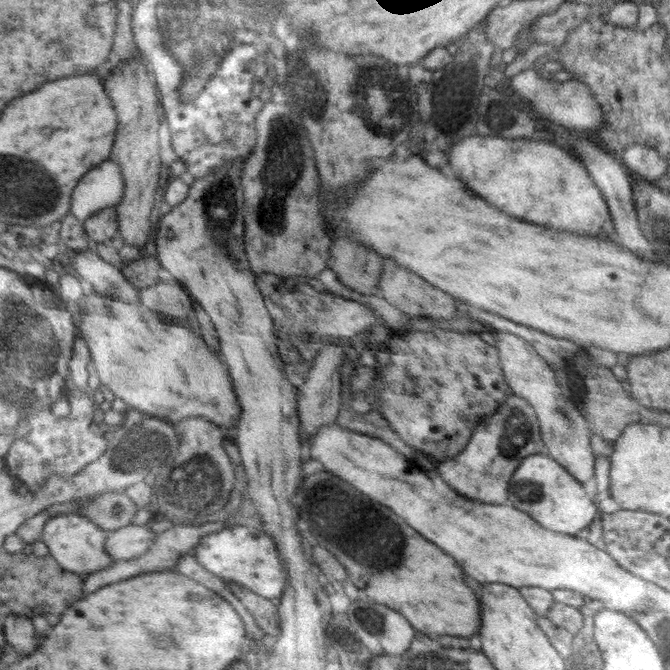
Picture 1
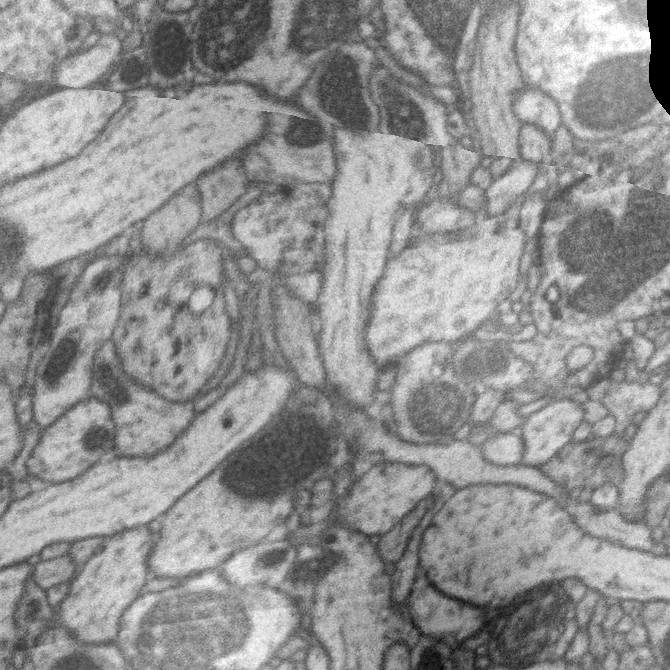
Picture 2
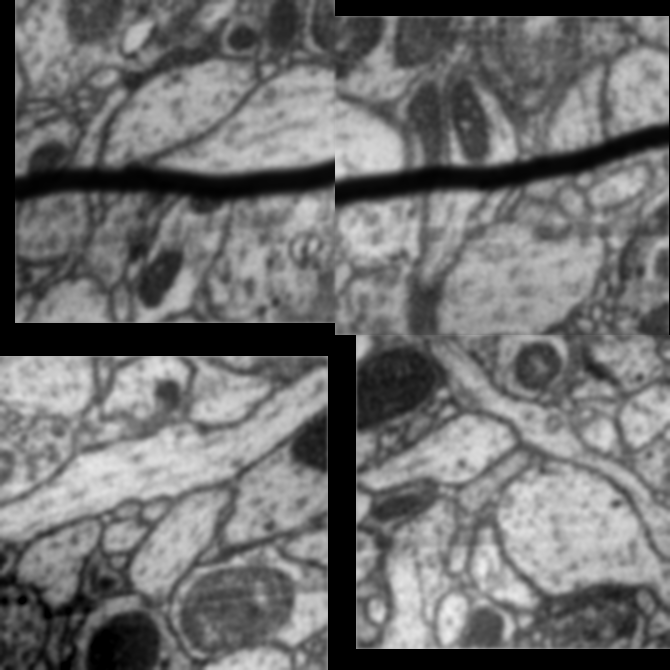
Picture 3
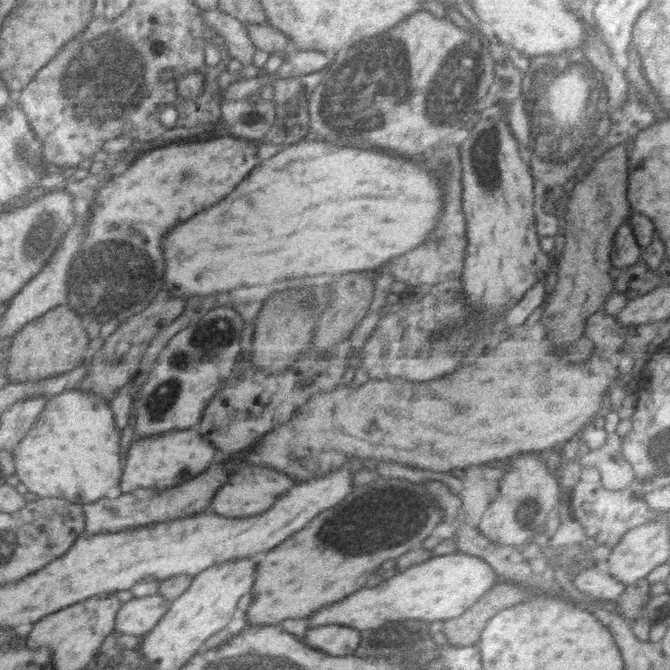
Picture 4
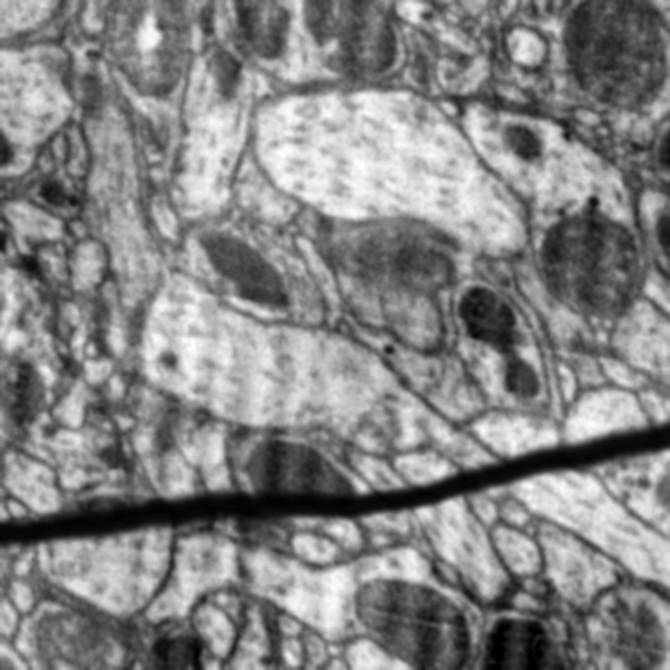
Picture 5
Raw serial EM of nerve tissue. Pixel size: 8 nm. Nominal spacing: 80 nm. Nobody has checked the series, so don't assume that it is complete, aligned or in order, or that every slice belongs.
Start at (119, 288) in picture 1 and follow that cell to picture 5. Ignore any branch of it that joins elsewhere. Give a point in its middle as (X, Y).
(31, 226)

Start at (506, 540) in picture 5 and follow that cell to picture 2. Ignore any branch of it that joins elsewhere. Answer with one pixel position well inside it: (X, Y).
(58, 570)

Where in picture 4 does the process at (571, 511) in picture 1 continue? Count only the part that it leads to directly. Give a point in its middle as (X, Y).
(157, 462)

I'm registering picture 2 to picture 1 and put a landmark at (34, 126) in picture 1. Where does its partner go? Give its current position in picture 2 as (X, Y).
(586, 29)

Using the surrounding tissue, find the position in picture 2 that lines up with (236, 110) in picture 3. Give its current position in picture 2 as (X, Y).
(102, 131)

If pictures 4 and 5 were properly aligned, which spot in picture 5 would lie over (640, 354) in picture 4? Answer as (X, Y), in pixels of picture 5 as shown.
(54, 274)

